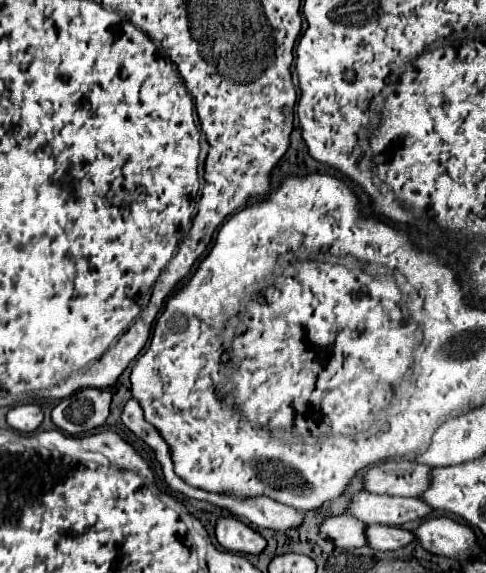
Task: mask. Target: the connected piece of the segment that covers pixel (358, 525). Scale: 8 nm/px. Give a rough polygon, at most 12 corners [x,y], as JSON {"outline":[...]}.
{"outline":[[352,515],[328,517],[320,533],[336,547],[368,545],[366,523]]}

